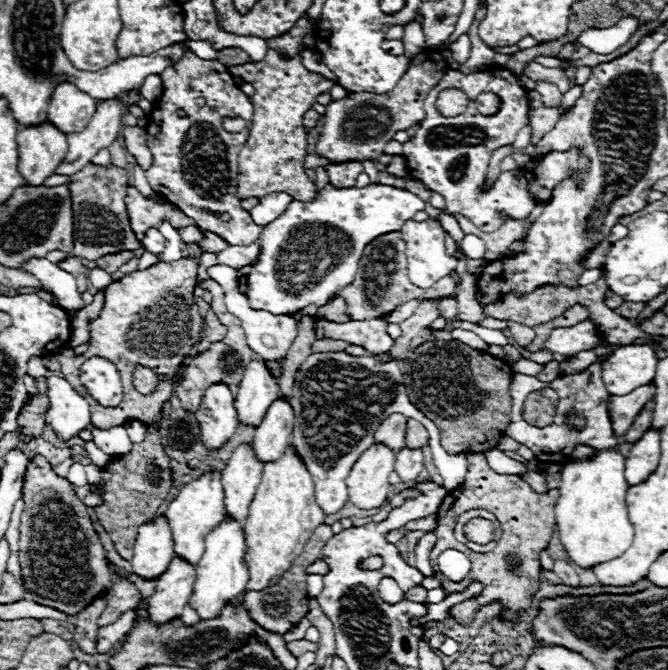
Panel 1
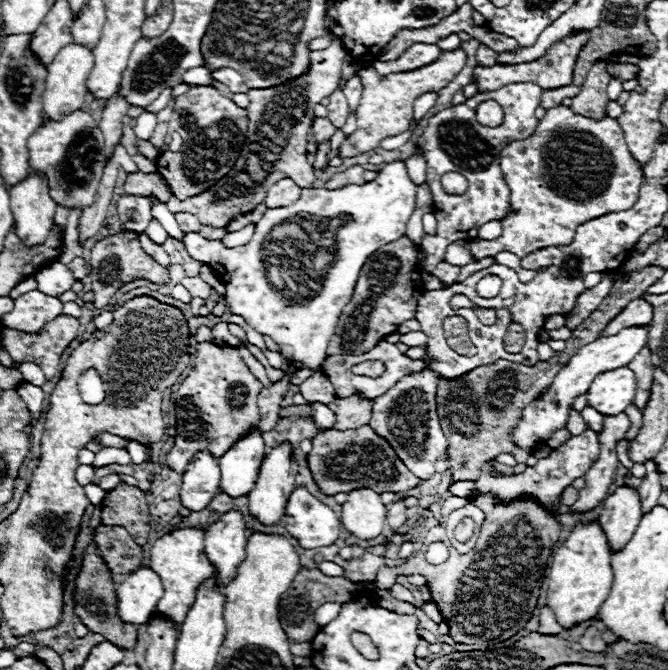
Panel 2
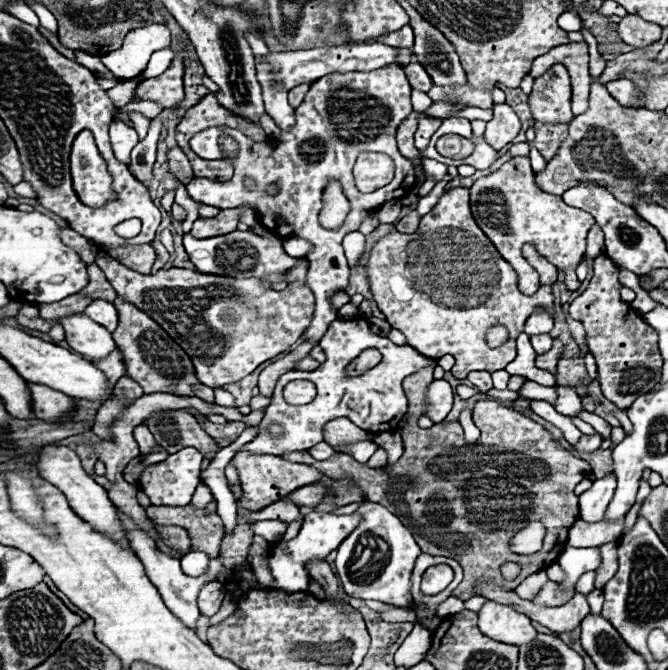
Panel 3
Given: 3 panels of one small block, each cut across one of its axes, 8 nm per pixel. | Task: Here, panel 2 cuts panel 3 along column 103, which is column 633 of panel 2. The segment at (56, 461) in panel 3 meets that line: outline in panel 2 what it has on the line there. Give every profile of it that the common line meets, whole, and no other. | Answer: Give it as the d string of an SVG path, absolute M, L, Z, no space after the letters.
M618 486L602 504L600 526L608 532L608 542L612 548L620 550L632 538L636 524L642 518L640 494L632 486Z

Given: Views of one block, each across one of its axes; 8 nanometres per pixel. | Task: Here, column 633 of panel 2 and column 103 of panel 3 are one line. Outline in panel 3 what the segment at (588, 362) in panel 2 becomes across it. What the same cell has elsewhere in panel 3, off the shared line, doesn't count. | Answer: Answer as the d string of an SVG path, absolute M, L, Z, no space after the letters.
M70 314L58 318L58 322L66 330L66 342L70 344L70 348L88 360L102 360L116 348L112 332L86 316Z

